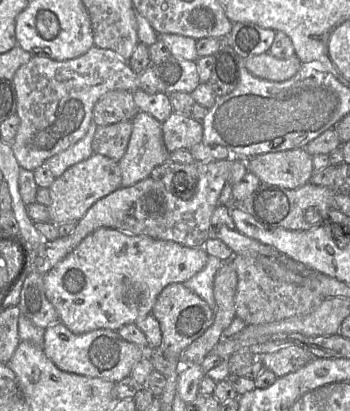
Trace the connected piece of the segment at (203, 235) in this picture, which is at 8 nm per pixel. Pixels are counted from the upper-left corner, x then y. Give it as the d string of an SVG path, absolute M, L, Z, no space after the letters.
M235 157L224 160L197 163L198 186L194 197L182 200L176 197L163 183L148 177L134 185L120 187L96 201L76 223L75 229L65 237L43 240L38 245L29 244L30 267L45 275L93 231L102 228L117 229L129 234L176 242L191 248L201 248L213 237L211 217L219 204L219 195L227 183Z

